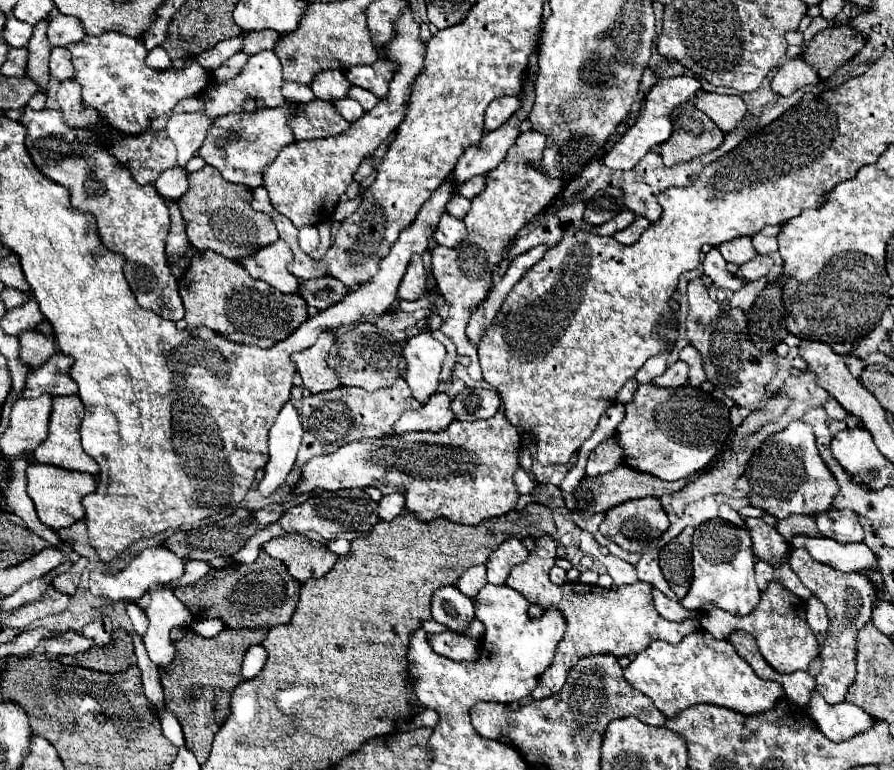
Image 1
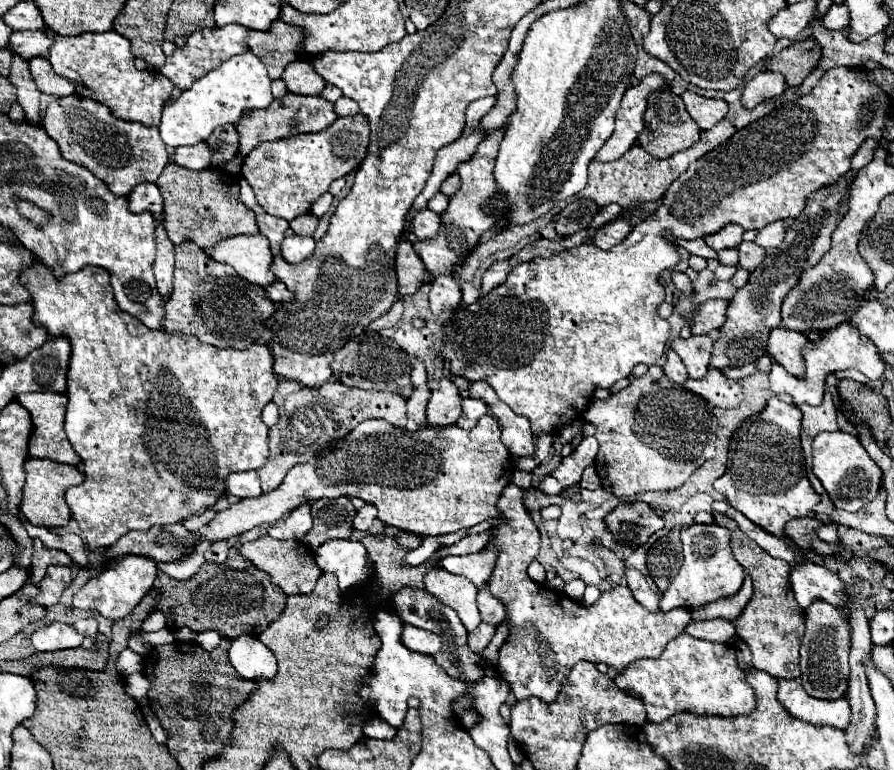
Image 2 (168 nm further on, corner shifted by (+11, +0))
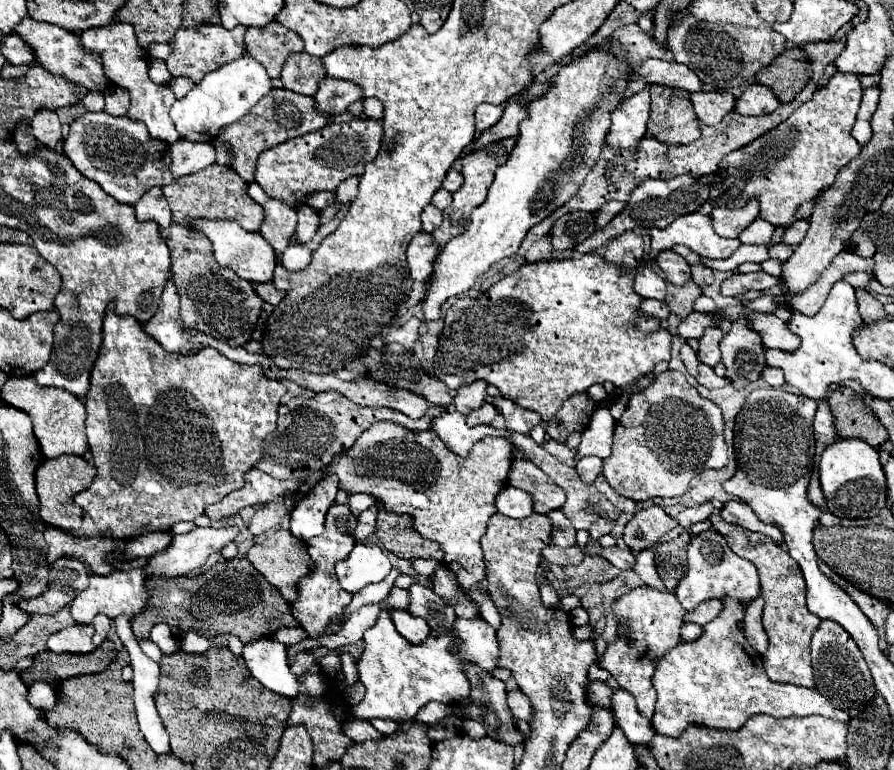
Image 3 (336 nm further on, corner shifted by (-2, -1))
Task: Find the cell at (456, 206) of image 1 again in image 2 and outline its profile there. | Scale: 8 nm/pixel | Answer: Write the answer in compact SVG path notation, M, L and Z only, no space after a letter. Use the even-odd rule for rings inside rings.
M436 193L432 199L430 199L430 203L428 203L428 209L432 209L434 213L444 213L446 211L446 205L450 203L450 197L446 197L444 193Z

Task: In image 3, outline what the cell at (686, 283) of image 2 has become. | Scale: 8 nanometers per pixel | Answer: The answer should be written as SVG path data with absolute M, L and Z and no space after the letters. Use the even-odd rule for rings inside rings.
M663 250L657 258L657 264L659 268L665 272L667 280L675 286L681 286L685 284L689 278L691 278L691 272L689 272L689 264L673 250Z

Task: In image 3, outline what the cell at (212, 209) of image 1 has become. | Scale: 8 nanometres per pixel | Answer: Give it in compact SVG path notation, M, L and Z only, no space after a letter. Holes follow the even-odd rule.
M211 164L201 172L173 180L169 186L163 186L163 194L171 206L173 222L185 224L189 218L211 218L211 220L235 220L245 230L259 232L263 222L263 210L257 202L247 196L247 182L231 166Z

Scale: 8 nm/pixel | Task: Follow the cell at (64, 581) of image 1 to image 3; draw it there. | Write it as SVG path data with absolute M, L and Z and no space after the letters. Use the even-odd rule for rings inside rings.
M59 558L51 564L51 584L47 592L37 598L15 602L27 614L57 614L67 606L75 594L83 592L89 586L89 574L79 560Z

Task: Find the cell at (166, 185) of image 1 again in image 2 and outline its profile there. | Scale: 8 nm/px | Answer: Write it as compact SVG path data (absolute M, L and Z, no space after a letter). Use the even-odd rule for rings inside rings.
M142 183L142 185L138 185L130 193L128 199L130 199L130 211L134 211L134 213L150 211L156 217L162 215L164 201L162 201L162 193L160 193L156 183Z

